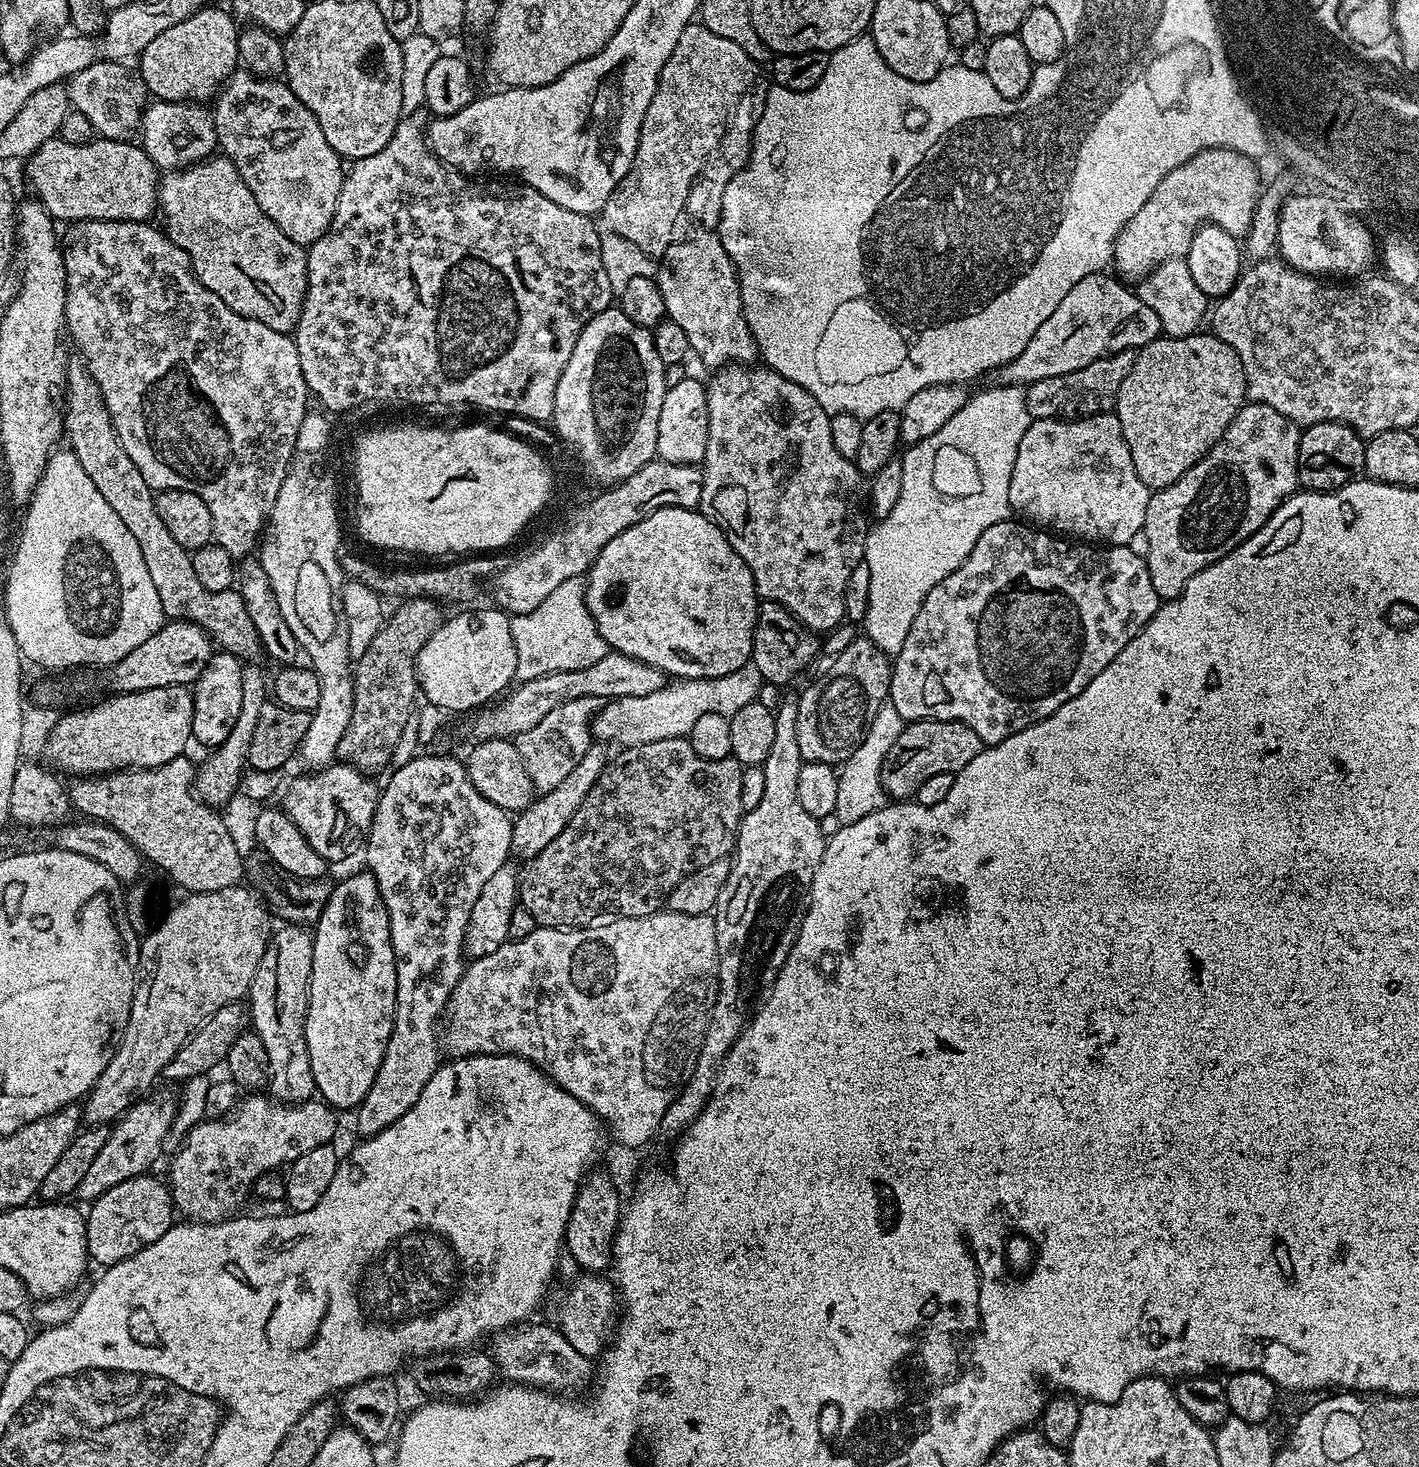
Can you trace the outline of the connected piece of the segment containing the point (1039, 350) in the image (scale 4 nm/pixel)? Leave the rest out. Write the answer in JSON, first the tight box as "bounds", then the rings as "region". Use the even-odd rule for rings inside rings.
{"bounds":[1000,272,1161,386],"region":[[[1095,272],[1082,278],[1082,282],[1078,282],[1062,302],[1058,302],[1058,310],[1054,310],[1038,330],[1034,330],[1034,338],[1026,342],[1026,350],[1022,350],[1022,354],[1010,363],[1000,365],[1001,385],[1027,386],[1042,382],[1042,378],[1058,378],[1062,374],[1082,370],[1082,366],[1090,366],[1090,362],[1111,356],[1114,352],[1144,348],[1161,335],[1158,314],[1154,314],[1154,310],[1150,310],[1150,306],[1146,306],[1131,287],[1123,288],[1115,275],[1108,275]]]}

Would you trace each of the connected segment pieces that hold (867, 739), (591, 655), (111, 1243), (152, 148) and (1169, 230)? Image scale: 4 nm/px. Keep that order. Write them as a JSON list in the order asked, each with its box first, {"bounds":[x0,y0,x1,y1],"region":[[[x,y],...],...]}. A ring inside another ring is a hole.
[{"bounds":[835,702,906,826],"region":[[[891,702],[875,709],[871,717],[868,733],[862,738],[862,742],[850,754],[850,758],[844,761],[838,775],[838,802],[835,814],[841,826],[858,822],[858,818],[866,818],[866,814],[874,814],[879,808],[885,807],[886,793],[882,786],[882,766],[886,754],[890,754],[890,746],[898,742],[898,734],[902,734],[906,721],[898,710],[894,710]]]},{"bounds":[511,587,609,683],"region":[[[562,587],[546,598],[545,602],[526,615],[511,617],[511,633],[514,637],[515,653],[518,665],[515,666],[515,681],[524,683],[546,674],[558,672],[573,672],[576,669],[586,669],[594,662],[604,658],[609,652],[608,643],[602,643],[602,650],[590,650],[588,644],[582,648],[582,622],[580,612],[574,618],[574,602],[562,600]]]},{"bounds":[86,1174,174,1266],"region":[[[152,1174],[135,1176],[126,1182],[118,1182],[118,1186],[106,1190],[106,1194],[102,1194],[97,1200],[91,1201],[89,1208],[92,1209],[86,1212],[88,1254],[95,1263],[97,1260],[100,1266],[117,1264],[134,1254],[138,1254],[138,1250],[158,1242],[158,1238],[162,1238],[162,1234],[166,1234],[166,1230],[171,1228],[174,1223],[171,1191],[163,1179],[155,1180]]]},{"bounds":[139,99,217,170],"region":[[[153,99],[145,107],[139,131],[144,132],[144,153],[160,170],[179,170],[206,160],[217,151],[216,127],[211,111],[203,103]],[[205,108],[205,109],[204,109]]]},{"bounds":[1114,148,1262,278],"region":[[[1205,148],[1194,158],[1182,162],[1182,166],[1170,170],[1154,194],[1150,194],[1146,206],[1142,206],[1142,210],[1138,210],[1138,214],[1134,214],[1134,218],[1120,232],[1114,253],[1115,271],[1121,277],[1147,278],[1162,262],[1187,257],[1196,232],[1206,224],[1218,226],[1237,238],[1246,237],[1251,230],[1251,222],[1262,193],[1260,172],[1256,164],[1253,157],[1244,156],[1233,148]]]}]

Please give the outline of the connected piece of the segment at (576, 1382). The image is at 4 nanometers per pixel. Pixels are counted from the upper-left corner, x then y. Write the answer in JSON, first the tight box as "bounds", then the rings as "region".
{"bounds":[490,1322,594,1394],"region":[[[524,1322],[519,1326],[505,1328],[497,1331],[491,1337],[492,1348],[490,1347],[490,1355],[492,1361],[495,1362],[499,1375],[505,1381],[514,1384],[527,1384],[530,1388],[551,1389],[553,1393],[560,1394],[565,1390],[563,1388],[584,1388],[593,1383],[594,1380],[594,1364],[591,1359],[582,1354],[578,1354],[578,1350],[574,1350],[574,1346],[570,1346],[570,1342],[560,1332],[560,1329],[548,1324],[532,1324],[533,1322]]]}

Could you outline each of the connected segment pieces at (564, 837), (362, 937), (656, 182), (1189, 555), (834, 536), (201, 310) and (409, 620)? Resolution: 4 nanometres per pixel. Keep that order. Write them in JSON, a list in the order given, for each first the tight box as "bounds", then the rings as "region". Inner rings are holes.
[{"bounds":[518,736,745,928],"region":[[[683,736],[666,738],[662,741],[646,742],[645,745],[634,745],[632,747],[621,747],[620,753],[609,759],[608,765],[602,770],[598,782],[586,794],[582,806],[574,810],[574,818],[566,822],[566,830],[546,846],[530,861],[527,861],[528,868],[519,877],[520,894],[518,897],[519,907],[530,910],[534,914],[537,925],[542,928],[579,928],[591,925],[601,918],[619,918],[621,916],[649,916],[661,911],[665,907],[670,890],[682,882],[686,873],[698,870],[702,866],[710,866],[710,862],[731,857],[733,848],[736,847],[736,835],[740,829],[740,820],[744,817],[745,811],[742,806],[742,774],[744,768],[731,755],[720,760],[711,760],[702,757],[694,750],[688,738]]]},{"bounds":[306,870,396,1110],"region":[[[361,870],[333,887],[326,910],[322,910],[322,918],[314,925],[312,945],[314,958],[306,1018],[310,1070],[314,1074],[316,1092],[325,1104],[336,1110],[355,1110],[366,1098],[370,1086],[374,1086],[378,1066],[382,1066],[390,1042],[392,1015],[396,1009],[396,959],[390,938],[390,922],[371,872]]]},{"bounds":[602,23,770,258],"region":[[[690,23],[686,26],[686,30],[682,30],[682,36],[678,38],[678,46],[674,46],[674,54],[670,54],[666,66],[662,66],[662,74],[658,78],[654,98],[650,98],[650,106],[646,109],[646,118],[642,118],[642,130],[638,138],[638,150],[634,154],[634,162],[630,166],[626,178],[622,178],[622,182],[618,182],[618,186],[612,191],[608,201],[604,203],[602,216],[608,219],[607,227],[611,232],[626,238],[626,242],[634,242],[634,246],[638,246],[638,250],[642,250],[650,258],[659,258],[670,246],[674,246],[679,240],[685,239],[689,235],[690,229],[688,227],[711,204],[712,207],[719,205],[726,186],[736,177],[737,172],[744,169],[749,156],[752,155],[752,131],[756,128],[758,118],[766,106],[770,87],[770,80],[765,69],[763,72],[760,68],[763,67],[757,60],[747,56],[739,46],[734,46],[734,42],[729,42],[726,38],[720,37],[719,34],[714,34],[714,30],[706,30],[706,26],[702,23]]]},{"bounds":[1142,403,1300,601],"region":[[[1245,403],[1224,438],[1216,443],[1215,448],[1203,460],[1199,460],[1180,480],[1165,488],[1157,488],[1149,495],[1142,536],[1143,539],[1148,539],[1146,559],[1150,580],[1154,582],[1161,601],[1175,600],[1187,588],[1194,574],[1206,570],[1206,566],[1244,546],[1282,507],[1284,501],[1297,491],[1296,467],[1300,433],[1298,425],[1278,414],[1278,410],[1265,404]]]},{"bounds":[698,363,870,634],"region":[[[737,363],[729,364],[717,371],[711,381],[707,381],[708,397],[708,437],[706,438],[706,454],[704,455],[704,481],[702,482],[702,498],[698,511],[710,522],[714,522],[722,530],[722,534],[730,542],[730,546],[750,566],[756,595],[761,601],[769,600],[781,604],[790,614],[802,621],[817,634],[827,634],[834,628],[840,627],[845,619],[844,595],[846,582],[854,566],[858,566],[864,559],[864,543],[870,531],[870,516],[866,511],[866,496],[860,493],[862,473],[857,470],[853,461],[842,458],[834,446],[834,438],[830,438],[830,422],[832,416],[802,386],[790,382],[790,378],[782,378],[773,368],[767,366],[741,366]]]},{"bounds":[63,220,310,558],"region":[[[82,220],[71,225],[72,233],[68,236],[68,244],[63,249],[66,266],[66,306],[64,319],[70,336],[76,339],[81,348],[82,359],[88,366],[88,373],[94,378],[98,390],[104,399],[104,408],[110,414],[110,422],[122,442],[122,450],[130,454],[130,462],[138,466],[142,478],[154,490],[177,488],[190,490],[206,502],[206,510],[210,510],[212,519],[212,539],[222,550],[226,550],[234,558],[244,558],[248,552],[257,547],[268,522],[268,515],[274,510],[274,502],[278,498],[278,490],[282,490],[282,482],[288,473],[288,465],[292,463],[292,452],[296,448],[298,426],[302,426],[302,418],[310,411],[310,393],[306,386],[306,378],[302,378],[302,362],[298,362],[296,341],[291,335],[270,330],[270,326],[262,326],[257,320],[247,320],[239,316],[218,294],[206,290],[202,282],[192,273],[192,263],[186,254],[159,227],[138,220]]]},{"bounds":[336,596,446,774],"region":[[[427,596],[405,599],[403,603],[399,605],[401,608],[398,609],[392,617],[389,615],[387,619],[383,621],[380,629],[376,635],[374,635],[374,640],[370,642],[370,646],[367,646],[366,652],[362,654],[360,659],[355,661],[354,671],[352,674],[352,685],[354,686],[354,706],[352,707],[352,713],[350,714],[350,722],[346,726],[346,732],[342,734],[342,742],[338,742],[338,746],[336,747],[336,754],[337,757],[343,761],[343,763],[349,764],[352,768],[357,768],[359,772],[363,772],[365,774],[376,774],[372,772],[378,771],[379,768],[387,769],[389,767],[391,756],[394,754],[394,748],[398,745],[398,740],[405,729],[407,719],[410,718],[412,713],[414,713],[414,706],[412,706],[412,703],[415,702],[416,696],[418,700],[418,685],[416,682],[416,659],[418,658],[418,650],[422,650],[422,646],[426,641],[428,641],[430,634],[434,634],[434,630],[438,630],[438,626],[443,624],[446,619],[446,612],[443,612],[443,610],[436,604],[439,603],[437,603],[435,599]]]}]

